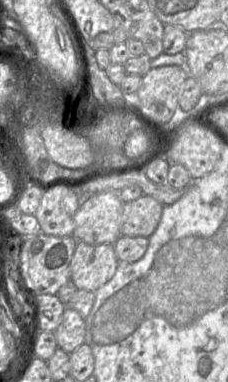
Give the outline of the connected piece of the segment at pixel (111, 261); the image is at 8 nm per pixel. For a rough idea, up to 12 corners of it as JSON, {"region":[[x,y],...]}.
{"region":[[77,242],[70,280],[95,292],[113,278],[113,244]]}

